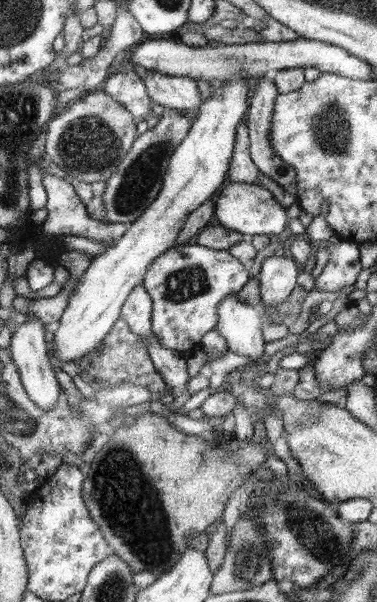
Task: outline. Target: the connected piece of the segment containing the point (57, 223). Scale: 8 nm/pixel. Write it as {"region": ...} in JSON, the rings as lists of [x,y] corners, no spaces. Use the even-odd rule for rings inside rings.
{"region":[[[44,173],[44,179],[42,184],[47,192],[47,205],[48,210],[47,219],[40,224],[39,229],[42,234],[48,236],[60,236],[76,235],[80,237],[92,238],[97,241],[106,241],[110,245],[115,244],[128,229],[128,225],[125,223],[112,223],[107,221],[106,223],[92,219],[83,201],[76,194],[72,183],[66,178],[60,178],[57,175],[50,175],[50,173]]]}

